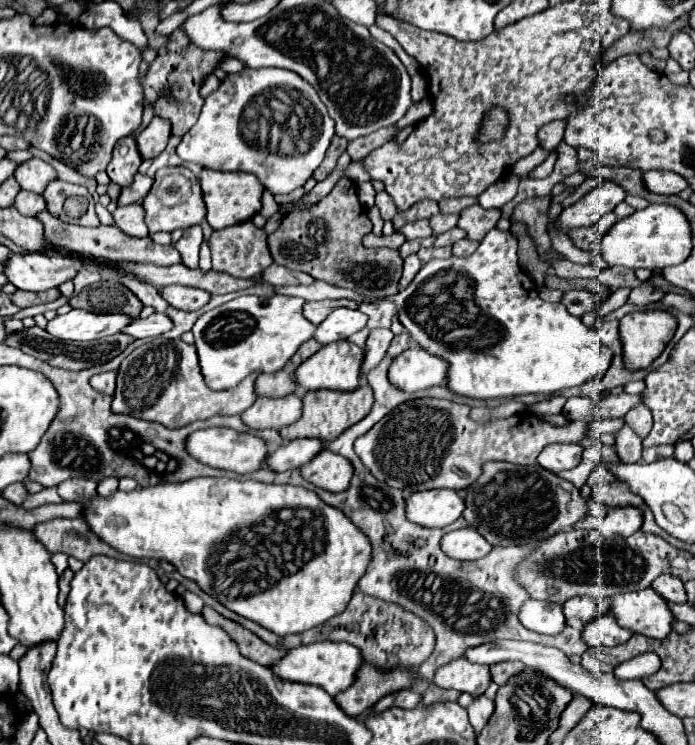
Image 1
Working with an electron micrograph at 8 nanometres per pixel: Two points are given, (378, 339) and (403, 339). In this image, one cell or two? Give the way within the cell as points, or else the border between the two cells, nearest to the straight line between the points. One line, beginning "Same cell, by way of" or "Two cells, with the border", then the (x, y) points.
Two cells, with the border (387, 355), (387, 350), (389, 349), (389, 346), (391, 345), (394, 336)

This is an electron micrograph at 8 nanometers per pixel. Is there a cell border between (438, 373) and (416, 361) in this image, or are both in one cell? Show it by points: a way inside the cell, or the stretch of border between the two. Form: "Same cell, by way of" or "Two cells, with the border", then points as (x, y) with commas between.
Same cell, by way of (426, 366)

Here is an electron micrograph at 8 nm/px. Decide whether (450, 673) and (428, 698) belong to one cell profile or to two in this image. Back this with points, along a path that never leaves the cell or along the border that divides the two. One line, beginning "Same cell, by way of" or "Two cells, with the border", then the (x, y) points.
Two cells, with the border (432, 681), (435, 684), (437, 684), (439, 688), (455, 689), (462, 693)

